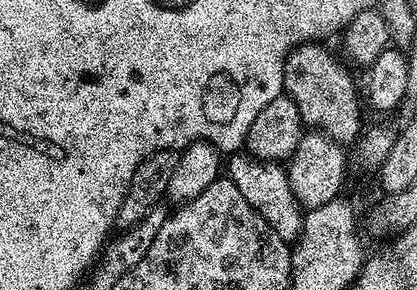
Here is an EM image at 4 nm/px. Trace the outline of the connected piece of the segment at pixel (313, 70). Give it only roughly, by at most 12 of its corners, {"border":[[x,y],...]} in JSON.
{"border":[[323,42],[284,62],[301,124],[341,145],[362,134],[356,85]]}

